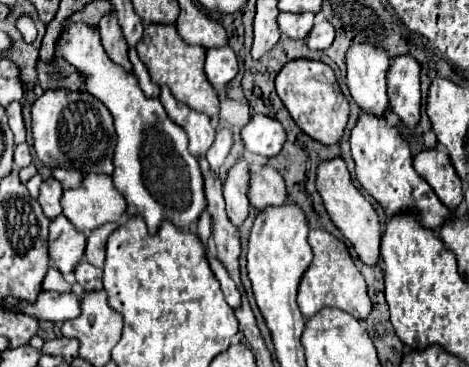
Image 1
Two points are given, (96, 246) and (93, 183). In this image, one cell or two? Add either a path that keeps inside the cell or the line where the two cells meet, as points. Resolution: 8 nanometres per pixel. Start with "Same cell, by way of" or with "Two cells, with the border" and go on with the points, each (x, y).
Two cells, with the border (87, 235), (89, 235), (91, 231), (94, 231), (94, 228), (102, 227), (104, 224), (120, 222)

